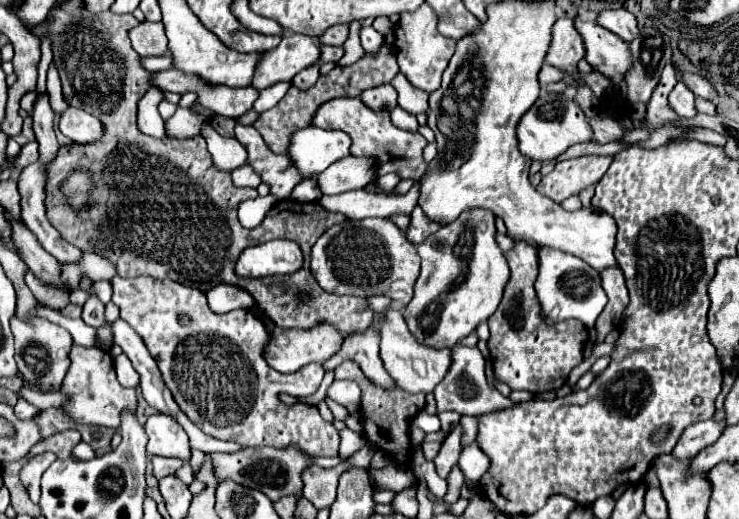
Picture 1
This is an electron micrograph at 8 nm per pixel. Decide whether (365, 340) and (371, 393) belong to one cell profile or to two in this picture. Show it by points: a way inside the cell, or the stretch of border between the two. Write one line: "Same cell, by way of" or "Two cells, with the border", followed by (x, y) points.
Two cells, with the border (341, 365), (344, 361), (355, 361), (362, 368), (363, 374), (368, 379), (371, 379), (371, 382), (376, 383), (376, 385), (389, 389), (394, 383)

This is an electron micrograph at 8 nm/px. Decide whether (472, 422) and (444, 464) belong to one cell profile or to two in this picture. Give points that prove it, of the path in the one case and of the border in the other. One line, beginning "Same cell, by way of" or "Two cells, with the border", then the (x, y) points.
Two cells, with the border (461, 422), (464, 428), (463, 446)

